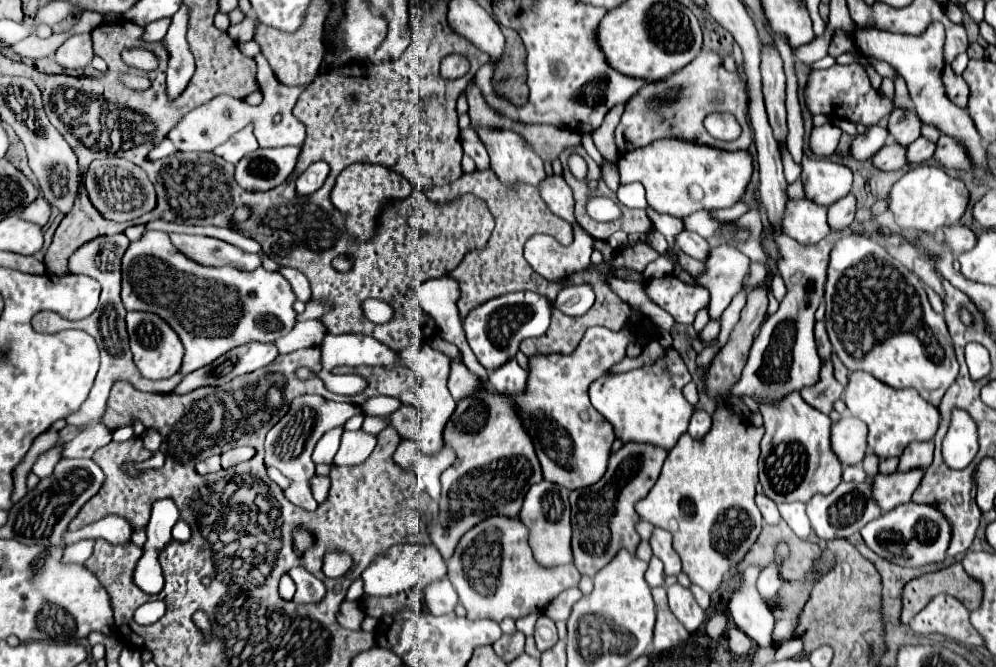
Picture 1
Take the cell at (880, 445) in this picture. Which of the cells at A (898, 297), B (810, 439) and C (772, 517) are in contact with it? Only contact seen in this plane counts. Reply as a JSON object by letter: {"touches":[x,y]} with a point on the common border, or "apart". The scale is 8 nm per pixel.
{"A":{"touches":[896,387]},"B":"apart","C":"apart"}

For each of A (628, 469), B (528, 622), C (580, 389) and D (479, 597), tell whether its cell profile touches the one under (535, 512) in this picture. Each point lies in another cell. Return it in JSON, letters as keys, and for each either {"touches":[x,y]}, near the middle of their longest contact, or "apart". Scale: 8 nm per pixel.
{"A":{"touches":[571,527]},"B":"apart","C":{"touches":[557,484]},"D":{"touches":[532,552]}}

